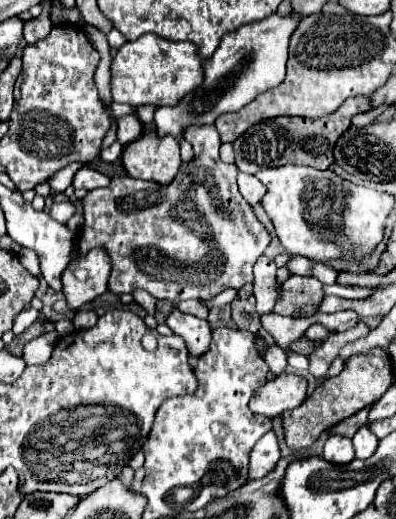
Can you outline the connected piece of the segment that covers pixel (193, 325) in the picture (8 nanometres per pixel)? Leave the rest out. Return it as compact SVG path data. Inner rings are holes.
M177 309L171 311L171 315L167 317L167 325L171 327L173 333L181 335L189 347L189 353L197 359L203 355L203 351L207 353L209 345L211 345L211 327L205 319L193 317L193 315L185 315Z

